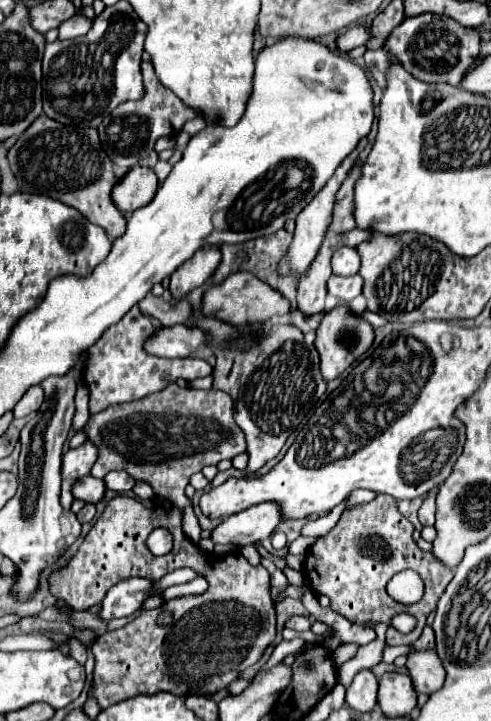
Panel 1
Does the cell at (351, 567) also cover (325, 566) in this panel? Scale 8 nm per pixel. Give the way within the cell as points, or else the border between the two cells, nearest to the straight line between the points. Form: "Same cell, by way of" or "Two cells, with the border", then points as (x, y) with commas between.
Same cell, by way of (336, 563)

